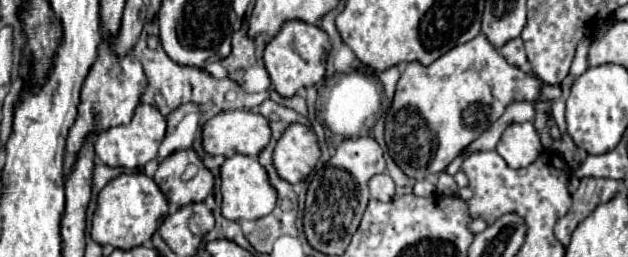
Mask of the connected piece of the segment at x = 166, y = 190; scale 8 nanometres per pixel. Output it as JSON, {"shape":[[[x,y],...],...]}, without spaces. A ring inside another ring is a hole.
{"shape":[[[193,150],[173,152],[169,158],[165,158],[159,164],[153,180],[159,186],[159,190],[167,196],[167,200],[177,208],[183,208],[195,202],[205,202],[207,196],[213,194],[213,176]],[[187,164],[197,164],[199,172],[193,180],[183,182],[181,174],[185,172]]]}

